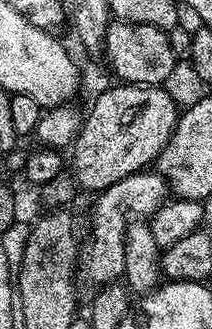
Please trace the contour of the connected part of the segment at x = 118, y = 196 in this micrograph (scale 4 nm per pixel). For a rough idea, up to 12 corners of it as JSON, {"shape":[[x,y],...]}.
{"shape":[[140,172],[98,191],[81,278],[123,278],[130,210],[154,212],[169,187]]}

